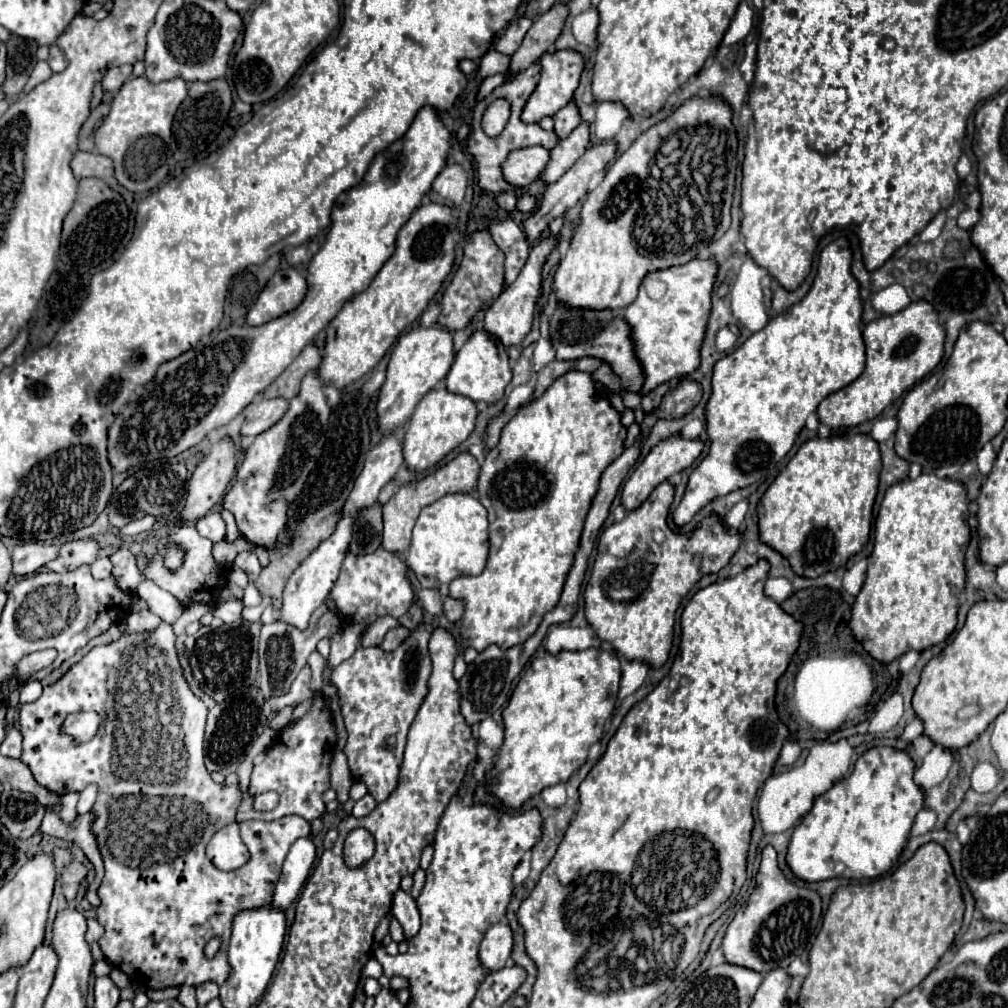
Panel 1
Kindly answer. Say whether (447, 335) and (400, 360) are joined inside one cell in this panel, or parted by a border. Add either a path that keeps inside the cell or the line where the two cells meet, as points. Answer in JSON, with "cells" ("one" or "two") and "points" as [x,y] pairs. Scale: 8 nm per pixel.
{"cells":"one","points":[[405,343]]}

